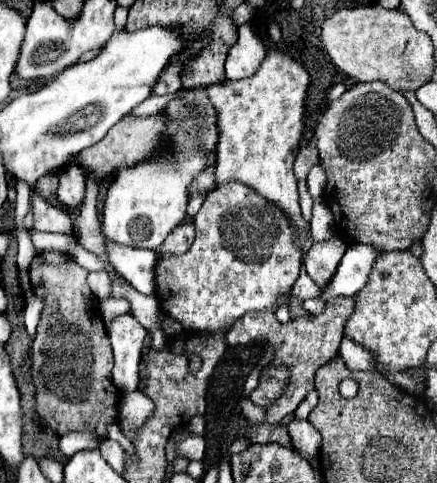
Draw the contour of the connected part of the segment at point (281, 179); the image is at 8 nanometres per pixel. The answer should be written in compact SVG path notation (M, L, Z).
M270 48L254 76L234 82L218 82L208 86L208 96L216 108L218 136L218 184L238 180L254 188L266 200L278 204L294 222L300 246L306 240L306 222L298 204L296 176L292 172L294 158L300 150L304 130L304 106L310 86L310 74L300 62Z

